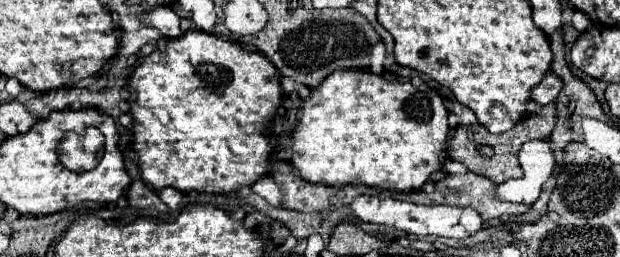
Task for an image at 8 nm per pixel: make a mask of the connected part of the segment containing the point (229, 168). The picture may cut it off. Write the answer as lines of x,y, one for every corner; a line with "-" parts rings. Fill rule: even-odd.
187,31
183,37
169,39
165,51
155,49
151,55
143,57
143,61
133,69
133,75
129,79
129,95
131,95
129,113
133,117
133,137
135,137
133,149
139,155
139,169
141,169
143,181
147,185
151,185
155,191
161,191
165,187
173,187
181,193
187,193
187,191
233,193
233,191
239,191
241,187
251,187
255,181
259,181
261,177
271,173
273,147
269,145
269,139
267,139
267,125
277,117
277,109
282,106
283,89
279,71
261,53
249,53
239,43
229,41
229,39
221,39
217,35
209,35
203,31

